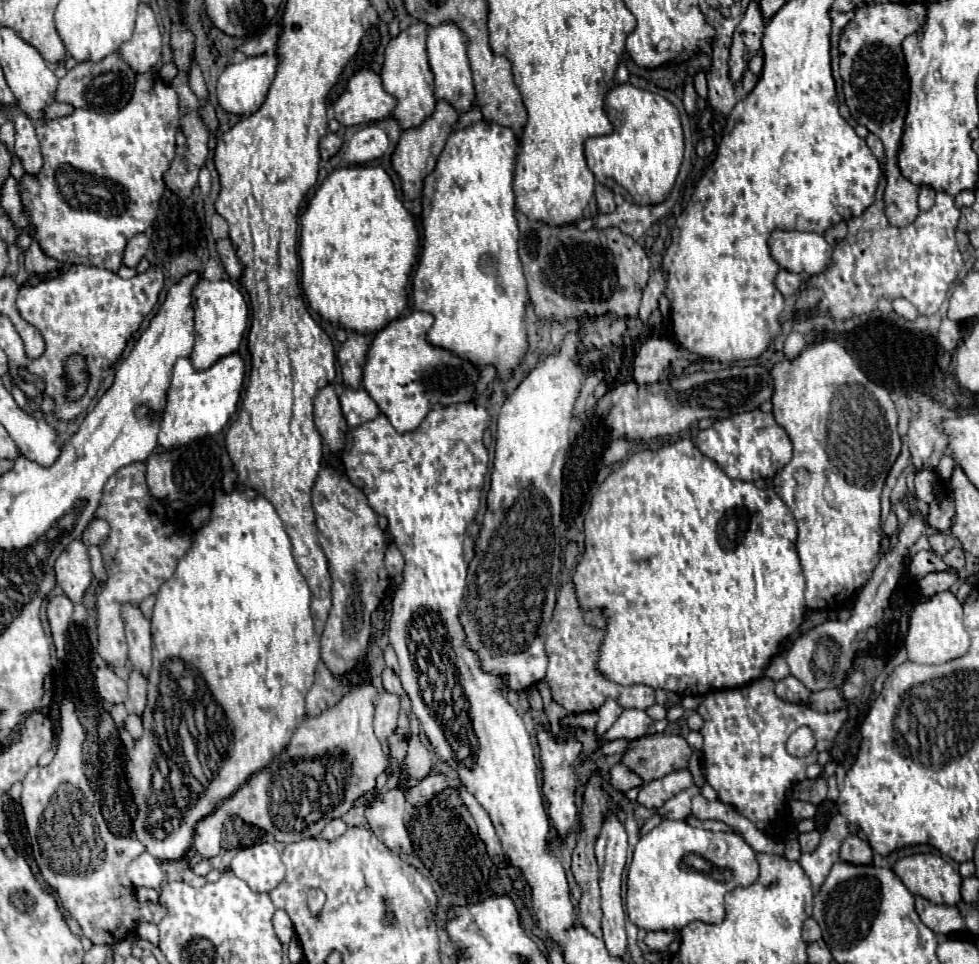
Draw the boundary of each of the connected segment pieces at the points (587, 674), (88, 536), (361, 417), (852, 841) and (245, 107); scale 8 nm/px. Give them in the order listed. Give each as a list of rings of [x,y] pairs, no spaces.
[[[571,583],[567,585],[561,585],[559,593],[557,593],[557,599],[559,595],[565,595],[565,601],[557,601],[557,607],[555,607],[555,613],[553,613],[553,619],[547,627],[547,637],[545,637],[545,651],[547,651],[547,657],[549,657],[549,667],[547,667],[547,683],[551,687],[551,693],[553,693],[553,701],[563,705],[569,713],[583,713],[583,711],[597,711],[607,699],[615,699],[623,709],[631,709],[631,707],[651,707],[655,703],[655,689],[653,687],[647,687],[647,685],[617,685],[617,683],[611,683],[607,681],[605,677],[599,675],[597,671],[597,651],[599,651],[599,645],[603,641],[603,635],[605,635],[605,621],[601,617],[601,611],[587,611],[583,613],[577,605],[577,597],[575,597],[575,589]]]
[[[93,519],[89,523],[89,527],[83,533],[83,543],[85,545],[101,545],[107,539],[109,533],[109,525],[103,519]]]
[[[345,389],[339,395],[339,401],[341,401],[341,413],[351,427],[357,427],[379,415],[379,407],[375,405],[375,401],[369,397],[365,389],[359,389],[359,391]]]
[[[851,833],[841,843],[841,859],[855,863],[855,865],[867,865],[871,863],[873,851],[865,839],[861,839],[857,833]]]
[[[271,53],[271,55],[255,55],[255,57],[245,57],[243,61],[235,61],[229,63],[225,67],[225,71],[219,77],[217,83],[217,95],[219,95],[219,103],[227,113],[237,113],[237,115],[249,115],[255,113],[263,101],[265,95],[269,91],[269,85],[273,83],[275,71],[279,65],[279,55]]]

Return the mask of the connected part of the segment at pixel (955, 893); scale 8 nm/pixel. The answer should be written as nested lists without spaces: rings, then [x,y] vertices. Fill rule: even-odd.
[[[917,853],[901,857],[893,871],[913,895],[917,893],[941,905],[957,905],[961,901],[961,875],[939,855]]]

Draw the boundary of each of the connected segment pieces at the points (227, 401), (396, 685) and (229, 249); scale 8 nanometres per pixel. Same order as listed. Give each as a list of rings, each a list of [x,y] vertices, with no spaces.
[[[239,351],[221,357],[217,363],[213,363],[209,369],[203,371],[197,371],[189,357],[177,359],[173,367],[171,387],[157,443],[163,445],[165,449],[171,449],[177,445],[187,445],[193,439],[219,433],[227,425],[229,417],[237,411],[239,395],[243,389],[243,377],[245,377],[245,361],[239,355]]]
[[[391,669],[383,671],[383,689],[389,691],[389,693],[393,693],[393,695],[401,695],[403,693],[401,681],[399,681],[399,677]]]
[[[219,239],[219,241],[217,241],[217,251],[219,251],[221,263],[225,265],[227,275],[229,275],[231,279],[239,281],[239,279],[243,277],[245,267],[241,265],[241,261],[239,261],[239,257],[237,257],[237,253],[235,253],[231,241],[229,241],[229,239]]]

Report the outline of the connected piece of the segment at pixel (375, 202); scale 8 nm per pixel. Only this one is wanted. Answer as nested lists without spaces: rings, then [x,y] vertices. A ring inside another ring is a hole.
[[[351,165],[335,169],[301,215],[299,258],[301,287],[311,309],[345,331],[375,333],[407,307],[407,283],[419,253],[419,231],[413,215],[397,199],[391,177],[381,167]]]

